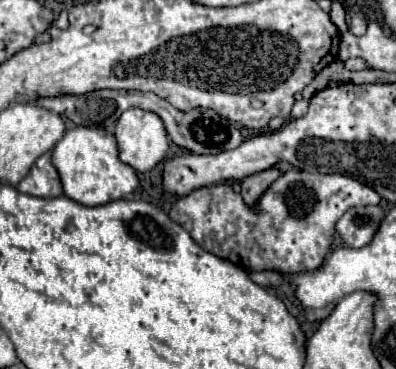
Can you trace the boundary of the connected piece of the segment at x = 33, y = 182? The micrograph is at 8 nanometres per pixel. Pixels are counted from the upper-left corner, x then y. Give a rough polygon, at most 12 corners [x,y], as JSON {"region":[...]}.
{"region":[[40,156],[16,186],[22,194],[56,198],[62,184],[50,162]]}

